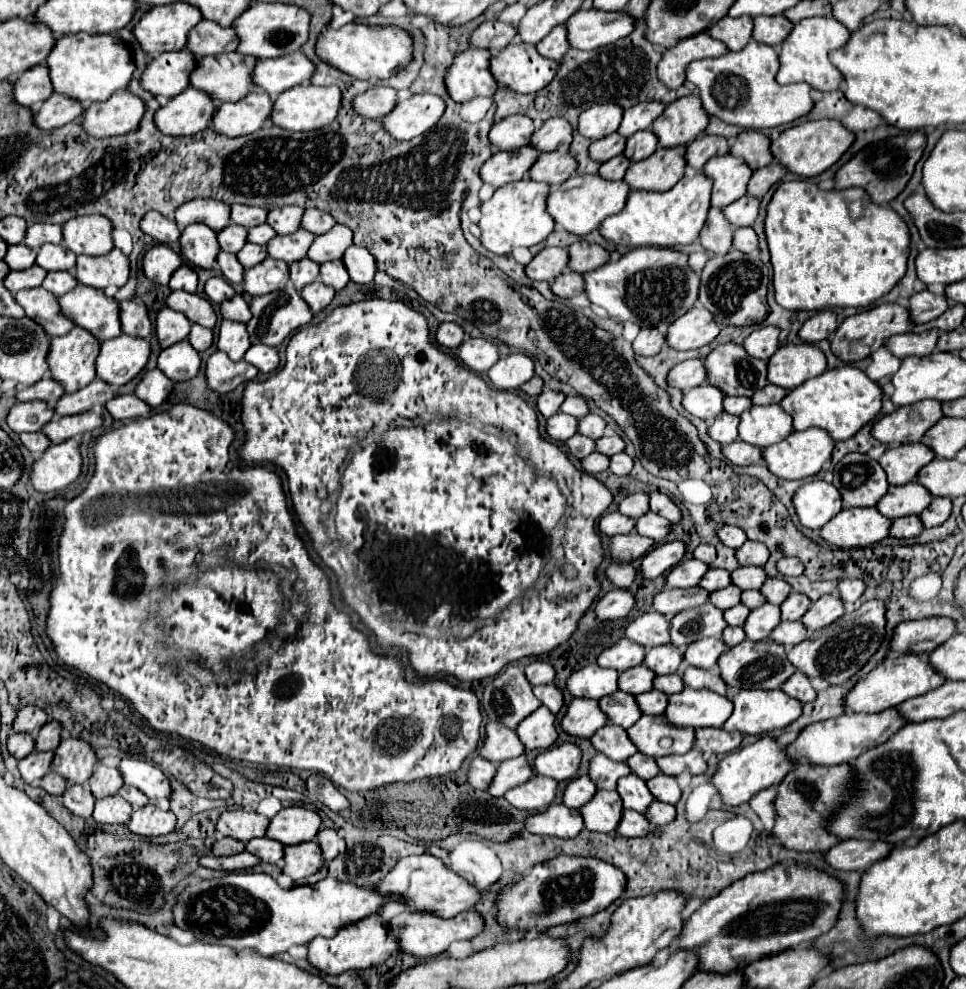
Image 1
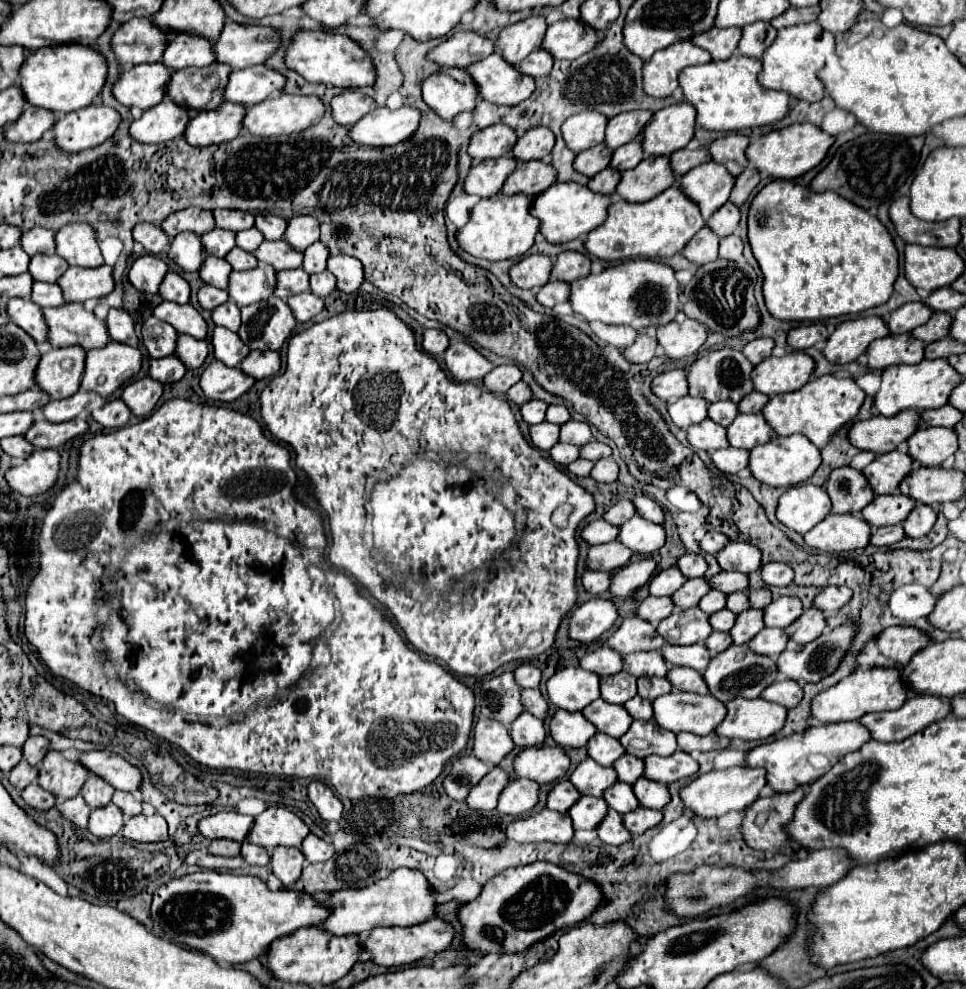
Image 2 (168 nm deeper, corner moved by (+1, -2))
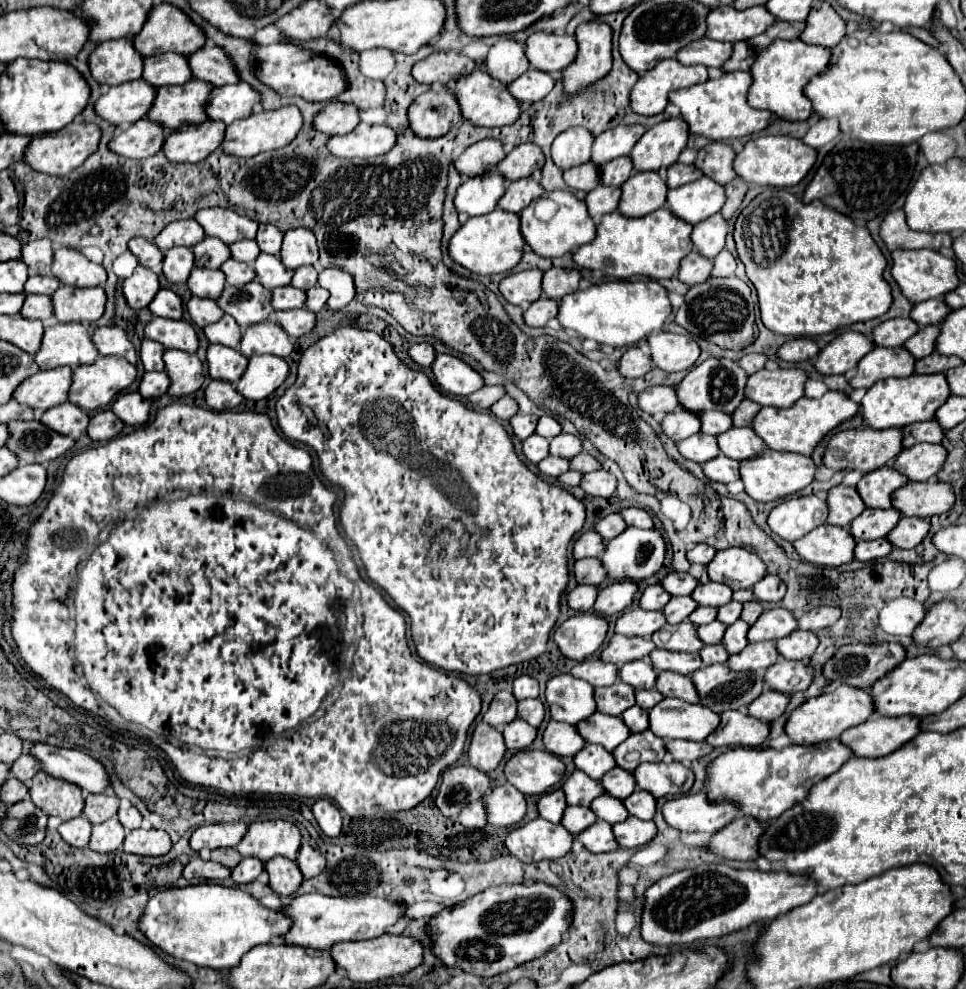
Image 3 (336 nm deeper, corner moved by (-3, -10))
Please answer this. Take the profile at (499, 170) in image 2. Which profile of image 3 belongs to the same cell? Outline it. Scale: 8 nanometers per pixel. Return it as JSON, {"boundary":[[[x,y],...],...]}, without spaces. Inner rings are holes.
{"boundary":[[[493,168],[485,172],[483,176],[475,176],[471,180],[465,180],[455,196],[455,208],[457,212],[465,212],[469,216],[481,216],[497,208],[497,202],[501,200],[505,192],[505,176],[499,176],[499,172]]]}

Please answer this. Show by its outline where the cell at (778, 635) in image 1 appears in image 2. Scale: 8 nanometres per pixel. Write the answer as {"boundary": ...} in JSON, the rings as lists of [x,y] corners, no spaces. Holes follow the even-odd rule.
{"boundary":[[[763,628],[755,638],[749,642],[749,650],[761,656],[777,658],[779,652],[787,648],[787,634],[781,628]]]}

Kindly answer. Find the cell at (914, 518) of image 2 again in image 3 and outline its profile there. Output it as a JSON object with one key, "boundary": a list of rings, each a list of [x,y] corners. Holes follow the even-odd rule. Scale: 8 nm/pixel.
{"boundary":[[[901,518],[899,524],[895,526],[895,530],[891,530],[887,534],[887,540],[891,540],[891,544],[895,548],[915,548],[929,534],[929,528],[931,528],[929,520]]]}

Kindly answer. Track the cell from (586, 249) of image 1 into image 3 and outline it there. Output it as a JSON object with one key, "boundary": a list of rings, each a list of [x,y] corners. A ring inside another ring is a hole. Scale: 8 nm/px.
{"boundary":[[[551,268],[543,274],[543,294],[553,300],[561,300],[579,288],[581,272],[577,268]]]}

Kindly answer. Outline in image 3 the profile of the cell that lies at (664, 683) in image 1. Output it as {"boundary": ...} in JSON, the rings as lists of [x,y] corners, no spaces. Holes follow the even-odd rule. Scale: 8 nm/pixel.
{"boundary":[[[637,690],[637,706],[641,706],[641,708],[645,708],[645,710],[649,710],[649,708],[653,708],[655,704],[659,704],[665,696],[661,694],[661,692],[657,692],[657,690]]]}

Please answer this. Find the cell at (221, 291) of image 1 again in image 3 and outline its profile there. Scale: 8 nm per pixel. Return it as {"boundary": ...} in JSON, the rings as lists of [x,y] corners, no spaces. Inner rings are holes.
{"boundary":[[[191,298],[187,302],[187,312],[191,314],[193,322],[199,326],[199,328],[205,328],[207,324],[211,322],[217,322],[219,318],[223,318],[223,310],[217,308],[215,300],[209,300],[209,298]]]}

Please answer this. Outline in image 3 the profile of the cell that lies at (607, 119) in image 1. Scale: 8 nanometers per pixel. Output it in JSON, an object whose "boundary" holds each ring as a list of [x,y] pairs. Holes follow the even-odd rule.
{"boundary":[[[569,128],[561,132],[551,146],[553,162],[565,170],[589,162],[593,140],[595,136],[585,128]]]}

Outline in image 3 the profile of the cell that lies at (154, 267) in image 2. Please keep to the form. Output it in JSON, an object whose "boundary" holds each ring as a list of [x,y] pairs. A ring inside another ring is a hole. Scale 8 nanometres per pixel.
{"boundary":[[[137,266],[135,272],[123,282],[123,294],[127,298],[127,304],[135,310],[149,306],[159,288],[159,276],[143,266]]]}

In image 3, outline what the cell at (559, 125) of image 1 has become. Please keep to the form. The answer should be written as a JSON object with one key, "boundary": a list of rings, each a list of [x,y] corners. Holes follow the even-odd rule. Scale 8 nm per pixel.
{"boundary":[[[521,144],[497,164],[497,170],[507,178],[507,182],[513,182],[531,176],[537,168],[543,168],[543,164],[545,154],[537,144]]]}

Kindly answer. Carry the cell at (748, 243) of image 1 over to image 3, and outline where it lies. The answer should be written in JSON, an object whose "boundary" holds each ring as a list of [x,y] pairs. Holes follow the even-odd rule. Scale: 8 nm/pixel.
{"boundary":[[[723,250],[723,252],[719,252],[719,256],[715,256],[715,266],[713,266],[711,276],[733,276],[735,266],[737,266],[737,262],[735,262],[733,254],[729,250]]]}

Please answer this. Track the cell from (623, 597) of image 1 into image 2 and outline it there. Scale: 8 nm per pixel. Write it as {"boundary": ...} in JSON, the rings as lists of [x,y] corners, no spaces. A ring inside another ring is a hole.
{"boundary":[[[591,598],[571,612],[569,638],[581,644],[597,640],[617,620],[617,608],[611,600]]]}

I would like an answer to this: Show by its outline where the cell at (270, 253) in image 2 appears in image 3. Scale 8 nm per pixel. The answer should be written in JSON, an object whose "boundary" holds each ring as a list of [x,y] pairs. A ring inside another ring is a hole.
{"boundary":[[[265,252],[257,256],[257,260],[253,262],[253,268],[257,272],[257,280],[269,290],[273,290],[275,286],[291,284],[291,276],[295,274],[293,270],[285,268],[277,256],[265,254]]]}

